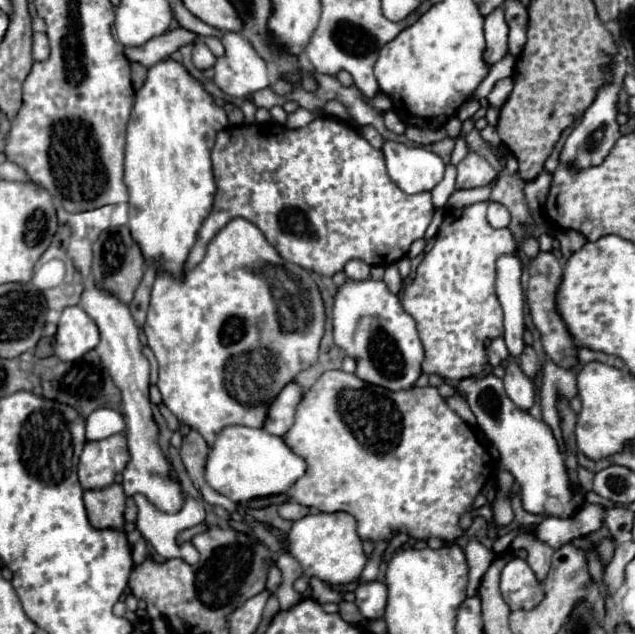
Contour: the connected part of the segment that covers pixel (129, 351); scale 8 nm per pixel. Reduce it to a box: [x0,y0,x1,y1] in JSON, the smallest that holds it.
[81,289,183,513]

